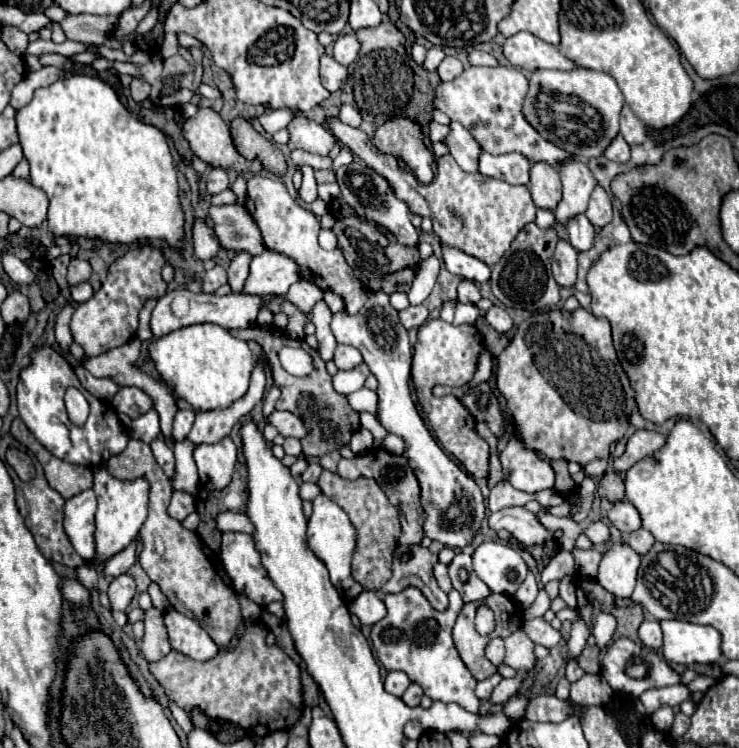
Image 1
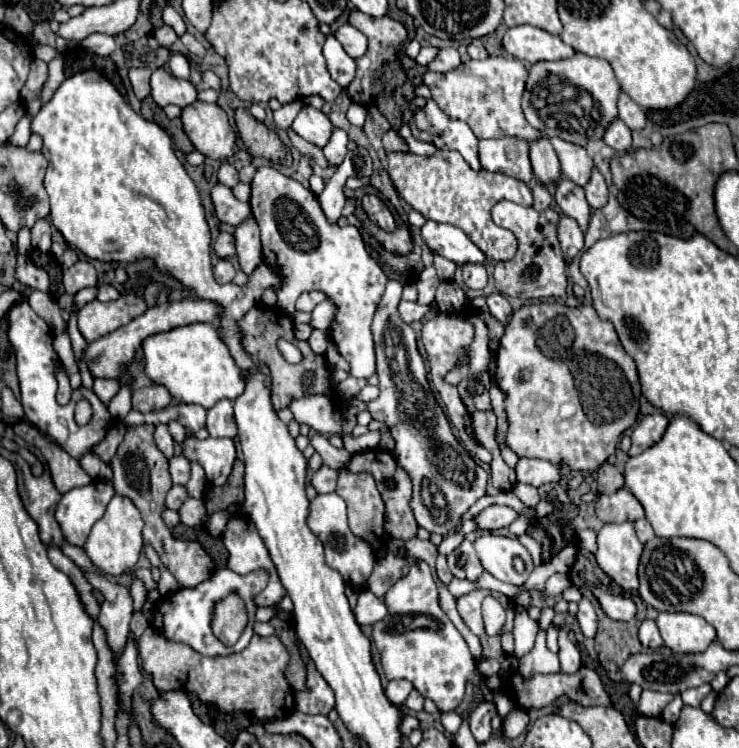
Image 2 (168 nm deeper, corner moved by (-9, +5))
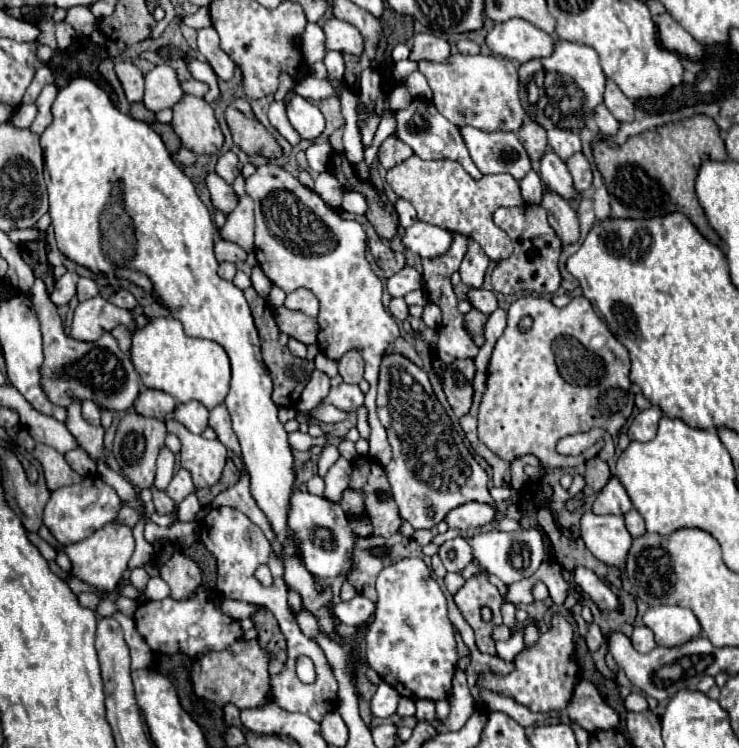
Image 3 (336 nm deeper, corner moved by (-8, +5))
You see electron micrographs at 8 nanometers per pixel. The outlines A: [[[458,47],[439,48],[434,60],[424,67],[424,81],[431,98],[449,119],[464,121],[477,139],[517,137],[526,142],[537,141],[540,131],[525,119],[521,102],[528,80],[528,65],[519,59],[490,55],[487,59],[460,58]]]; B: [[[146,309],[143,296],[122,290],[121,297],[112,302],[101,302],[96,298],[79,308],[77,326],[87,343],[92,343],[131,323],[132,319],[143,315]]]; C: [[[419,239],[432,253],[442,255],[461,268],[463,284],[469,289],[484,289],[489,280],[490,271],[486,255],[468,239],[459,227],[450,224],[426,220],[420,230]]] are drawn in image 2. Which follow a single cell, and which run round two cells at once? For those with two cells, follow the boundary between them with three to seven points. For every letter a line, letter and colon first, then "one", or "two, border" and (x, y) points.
A: two, border (462, 59), (454, 69), (445, 72), (424, 69)
B: one
C: two, border (487, 264), (470, 261), (465, 262), (460, 267)

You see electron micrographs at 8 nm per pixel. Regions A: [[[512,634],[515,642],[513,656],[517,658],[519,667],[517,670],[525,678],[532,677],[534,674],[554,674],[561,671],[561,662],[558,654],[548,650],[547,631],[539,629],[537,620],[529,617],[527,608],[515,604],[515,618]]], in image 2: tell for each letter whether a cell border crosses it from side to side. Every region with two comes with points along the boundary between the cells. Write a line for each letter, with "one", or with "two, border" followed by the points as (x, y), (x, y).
A: two, border (539, 629), (531, 648), (517, 658)

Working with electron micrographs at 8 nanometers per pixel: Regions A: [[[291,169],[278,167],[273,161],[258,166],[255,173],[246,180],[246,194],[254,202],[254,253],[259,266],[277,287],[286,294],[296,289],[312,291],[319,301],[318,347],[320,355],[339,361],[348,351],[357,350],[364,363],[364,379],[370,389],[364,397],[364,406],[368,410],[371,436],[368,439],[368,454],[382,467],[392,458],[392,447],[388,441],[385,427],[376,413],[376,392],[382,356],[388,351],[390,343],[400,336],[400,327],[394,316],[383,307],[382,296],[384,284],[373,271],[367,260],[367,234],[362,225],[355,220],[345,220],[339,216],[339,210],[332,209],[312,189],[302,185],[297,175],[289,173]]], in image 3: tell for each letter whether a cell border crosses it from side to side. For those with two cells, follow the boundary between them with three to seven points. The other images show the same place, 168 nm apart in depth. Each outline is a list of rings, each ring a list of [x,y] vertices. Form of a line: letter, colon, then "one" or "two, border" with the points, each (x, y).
A: one

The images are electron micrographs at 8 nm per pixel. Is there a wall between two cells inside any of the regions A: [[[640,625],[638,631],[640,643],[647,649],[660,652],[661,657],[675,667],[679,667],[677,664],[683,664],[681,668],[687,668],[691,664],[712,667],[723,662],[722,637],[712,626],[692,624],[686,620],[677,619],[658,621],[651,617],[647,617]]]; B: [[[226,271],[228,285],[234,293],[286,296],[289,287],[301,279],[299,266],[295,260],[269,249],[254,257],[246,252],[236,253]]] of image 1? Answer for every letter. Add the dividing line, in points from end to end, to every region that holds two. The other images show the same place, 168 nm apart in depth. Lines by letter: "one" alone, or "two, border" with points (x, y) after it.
A: two, border (660, 621), (662, 632), (660, 652)
B: two, border (252, 257), (249, 273), (241, 290), (242, 292)

